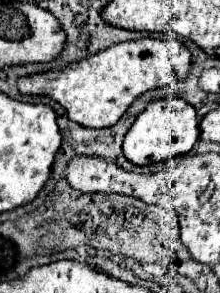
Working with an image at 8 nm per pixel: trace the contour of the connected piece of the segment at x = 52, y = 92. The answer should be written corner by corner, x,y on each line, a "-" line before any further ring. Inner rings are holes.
138,39
138,41
126,41
126,43
118,43
118,47
110,47
110,51
100,51
98,55
92,55
92,59
82,59
82,63
76,63
76,65
70,65
66,69
54,69
54,71
48,71
48,73
40,73
40,75
30,75
30,77
20,77
18,79
18,89
26,95
46,95
50,99
54,99
56,103
60,103
66,111
68,111
68,117
76,123
80,123
82,127
96,127
96,129
102,129
102,127
112,127
118,123
118,119
126,113
126,109
146,91
152,91
152,89
158,89
158,87
174,87
178,85
180,81
188,79
190,75
190,69
192,69
192,55
188,51
188,47
176,39

